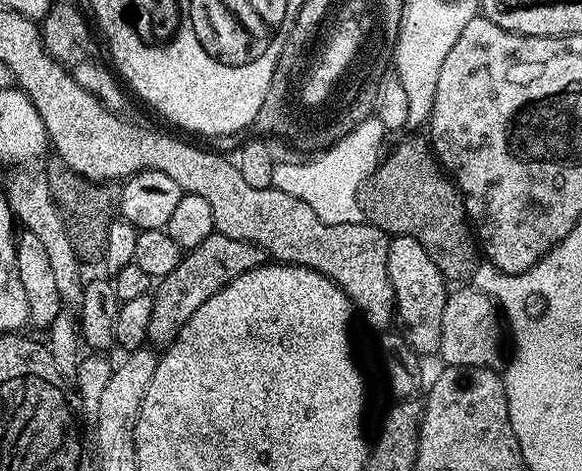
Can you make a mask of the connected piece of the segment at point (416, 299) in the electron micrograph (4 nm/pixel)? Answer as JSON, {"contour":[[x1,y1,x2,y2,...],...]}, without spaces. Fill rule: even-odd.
{"contour":[[394,235,389,244,389,256,387,257,387,271,389,272,389,284,393,284,393,296,395,297,395,318,398,329,404,340,415,349,416,354,426,356,438,355,441,348,441,316,445,316,445,304,449,293,448,279,429,260,429,252,413,240,413,236]]}

